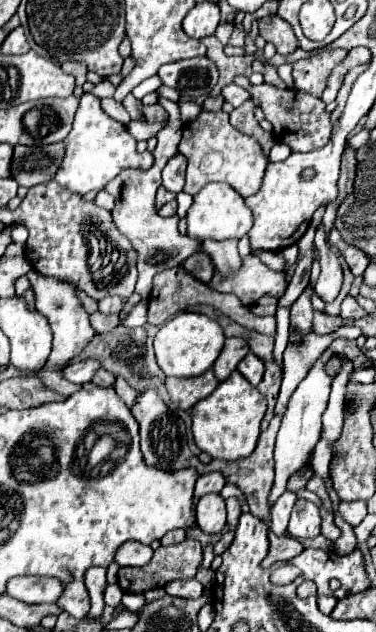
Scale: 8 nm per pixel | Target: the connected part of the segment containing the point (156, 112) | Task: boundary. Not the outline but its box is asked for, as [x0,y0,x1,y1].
[144,104,168,122]

